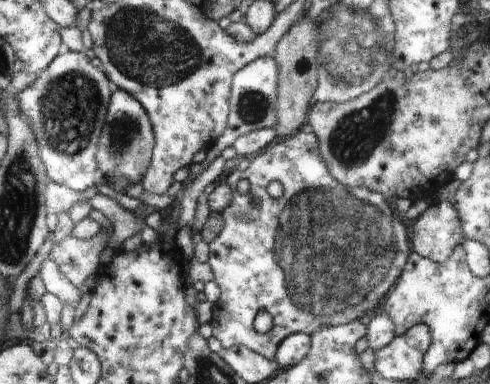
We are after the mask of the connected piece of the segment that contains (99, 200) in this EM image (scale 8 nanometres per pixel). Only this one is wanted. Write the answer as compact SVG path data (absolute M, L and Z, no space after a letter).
M96 191L92 193L93 197L89 200L92 208L102 212L113 224L114 231L109 239L108 247L116 251L121 250L122 244L127 238L141 233L145 226L145 221L137 220L133 212L124 209L115 200Z

